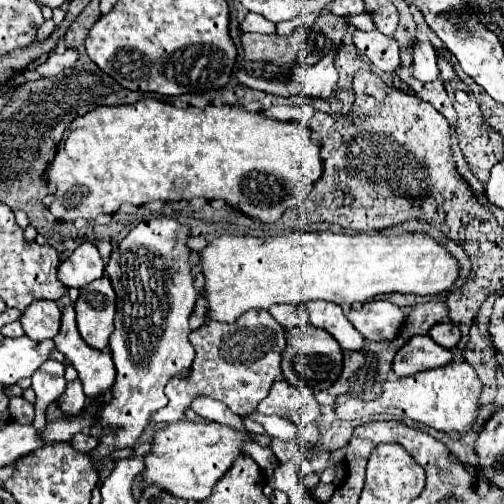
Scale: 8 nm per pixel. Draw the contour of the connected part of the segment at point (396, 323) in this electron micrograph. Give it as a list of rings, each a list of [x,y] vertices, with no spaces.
[[[368,301],[348,311],[352,325],[364,335],[366,341],[392,343],[400,337],[406,323],[406,309],[392,301]]]

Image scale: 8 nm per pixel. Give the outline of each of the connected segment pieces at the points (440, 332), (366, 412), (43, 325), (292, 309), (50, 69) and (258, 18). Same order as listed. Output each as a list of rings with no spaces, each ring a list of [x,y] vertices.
[[[444,321],[444,323],[436,323],[436,327],[432,327],[430,337],[432,337],[438,345],[442,345],[442,347],[446,347],[446,349],[456,349],[458,343],[460,343],[462,333],[460,333],[460,327],[458,327],[456,323]]]
[[[454,361],[448,367],[422,371],[412,377],[386,381],[382,397],[376,401],[360,401],[360,399],[348,399],[340,397],[336,401],[336,415],[342,421],[356,421],[364,417],[372,417],[376,413],[388,413],[404,419],[412,419],[416,423],[434,427],[436,431],[444,433],[466,433],[474,427],[478,413],[480,413],[480,393],[482,393],[482,381],[478,379],[476,371],[466,361]]]
[[[36,299],[24,309],[20,323],[30,339],[52,339],[60,329],[60,307],[56,305],[56,301]]]
[[[272,305],[270,307],[270,315],[284,329],[294,329],[294,327],[300,327],[300,325],[308,323],[308,315],[298,305]]]
[[[64,49],[64,51],[60,51],[60,53],[52,53],[52,55],[48,55],[46,63],[42,63],[36,71],[38,71],[42,77],[58,75],[58,73],[62,73],[64,69],[74,67],[74,63],[78,61],[78,57],[80,57],[78,49]]]
[[[248,13],[246,19],[240,23],[242,31],[256,31],[256,33],[274,33],[276,25],[268,19],[264,19],[262,15],[256,13]]]

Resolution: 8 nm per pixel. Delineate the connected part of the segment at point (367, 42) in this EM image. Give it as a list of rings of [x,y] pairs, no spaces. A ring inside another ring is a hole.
[[[380,31],[372,33],[354,33],[354,45],[380,69],[380,71],[396,71],[400,65],[398,43],[392,37],[382,35]]]

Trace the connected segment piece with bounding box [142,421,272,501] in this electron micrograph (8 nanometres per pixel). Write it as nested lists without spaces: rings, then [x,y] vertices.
[[[178,421],[170,423],[162,431],[154,435],[154,447],[146,455],[146,469],[144,469],[144,485],[152,483],[164,487],[172,495],[182,499],[204,501],[212,495],[216,483],[230,471],[234,461],[244,455],[242,445],[246,441],[254,441],[262,447],[272,445],[270,435],[256,435],[248,431],[236,431],[228,425],[206,421],[206,423],[192,423],[192,421]]]

